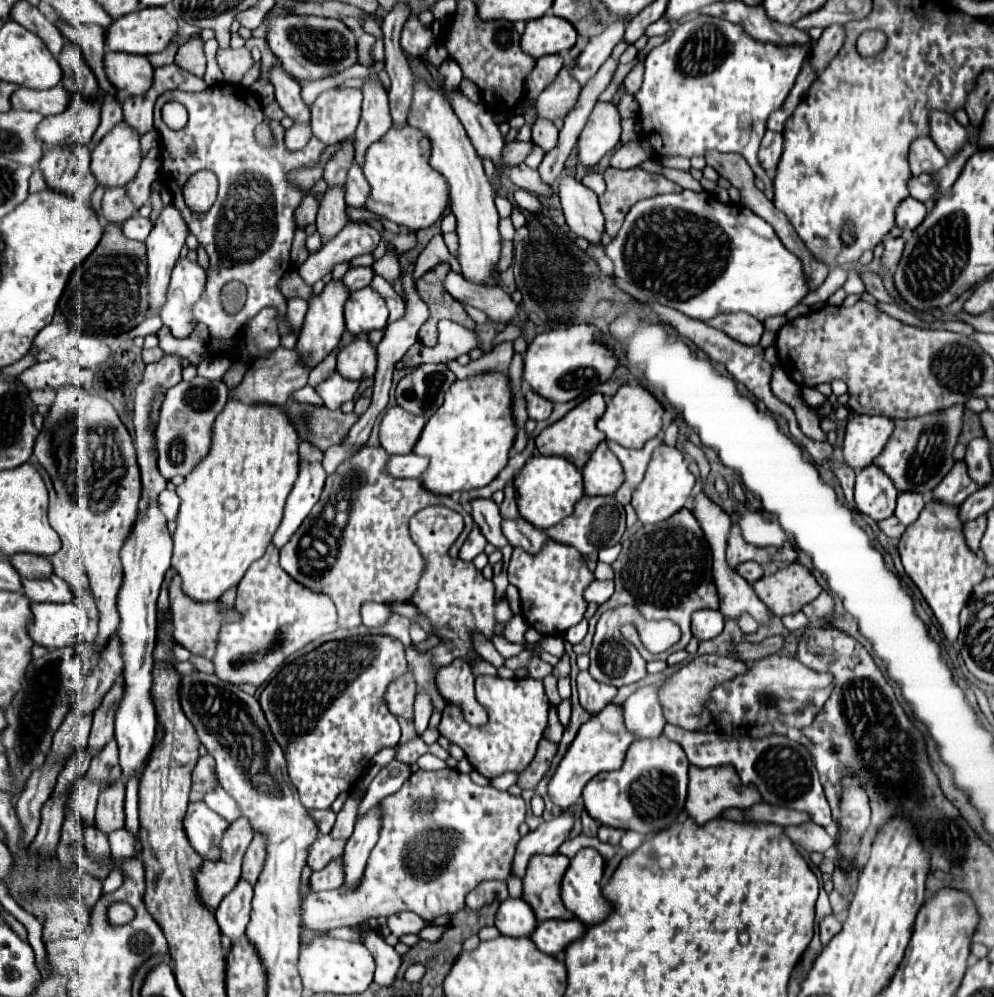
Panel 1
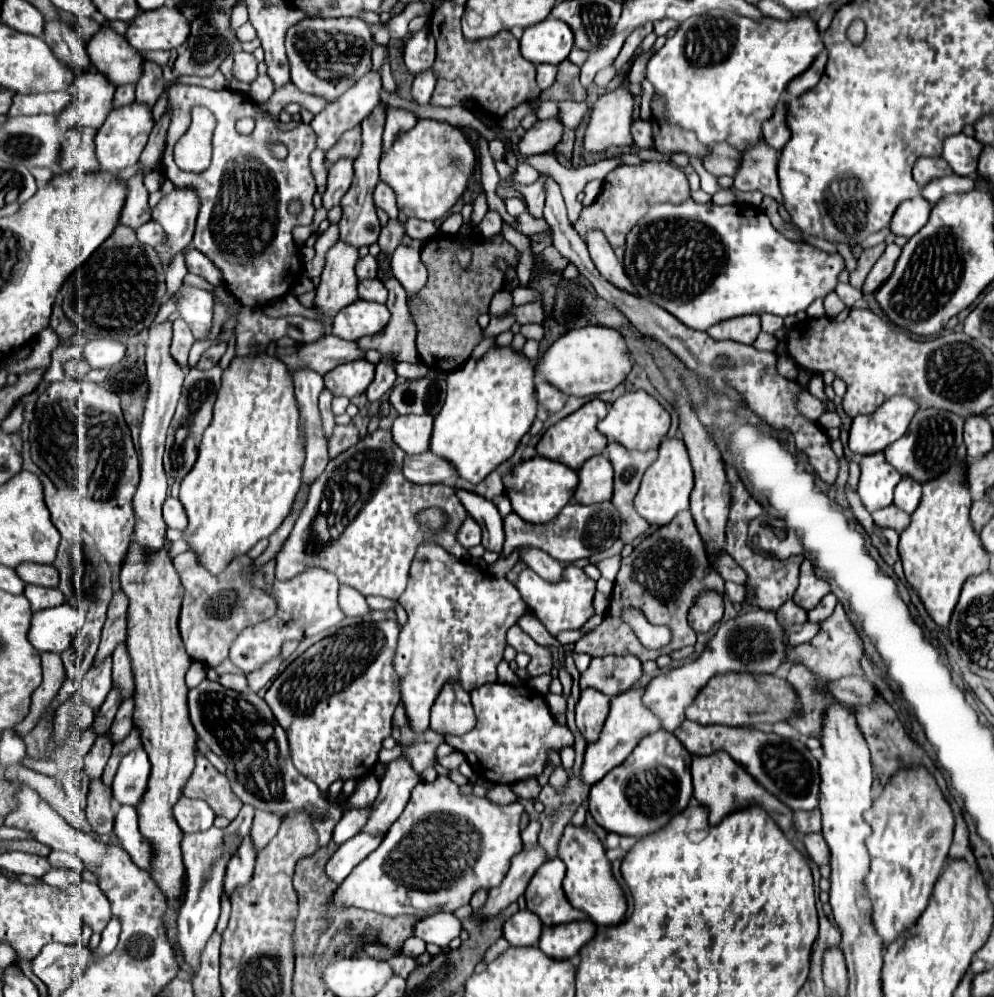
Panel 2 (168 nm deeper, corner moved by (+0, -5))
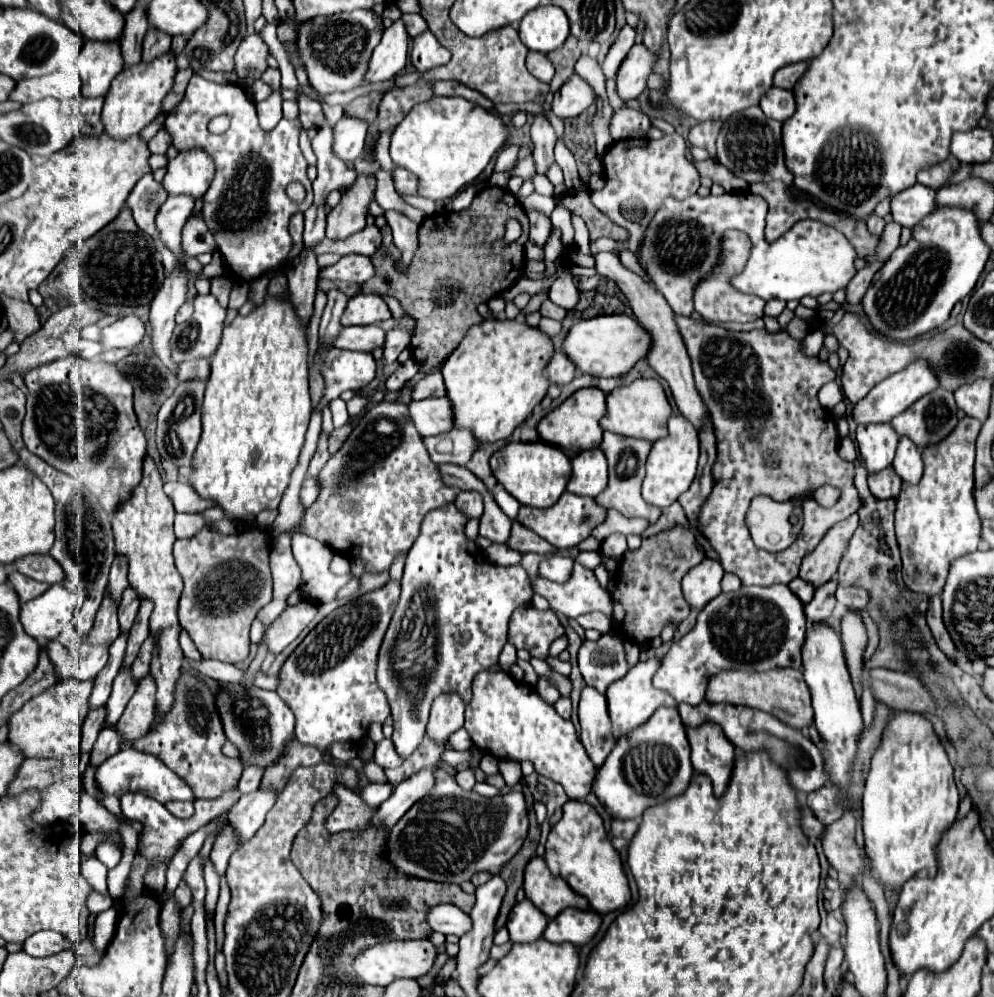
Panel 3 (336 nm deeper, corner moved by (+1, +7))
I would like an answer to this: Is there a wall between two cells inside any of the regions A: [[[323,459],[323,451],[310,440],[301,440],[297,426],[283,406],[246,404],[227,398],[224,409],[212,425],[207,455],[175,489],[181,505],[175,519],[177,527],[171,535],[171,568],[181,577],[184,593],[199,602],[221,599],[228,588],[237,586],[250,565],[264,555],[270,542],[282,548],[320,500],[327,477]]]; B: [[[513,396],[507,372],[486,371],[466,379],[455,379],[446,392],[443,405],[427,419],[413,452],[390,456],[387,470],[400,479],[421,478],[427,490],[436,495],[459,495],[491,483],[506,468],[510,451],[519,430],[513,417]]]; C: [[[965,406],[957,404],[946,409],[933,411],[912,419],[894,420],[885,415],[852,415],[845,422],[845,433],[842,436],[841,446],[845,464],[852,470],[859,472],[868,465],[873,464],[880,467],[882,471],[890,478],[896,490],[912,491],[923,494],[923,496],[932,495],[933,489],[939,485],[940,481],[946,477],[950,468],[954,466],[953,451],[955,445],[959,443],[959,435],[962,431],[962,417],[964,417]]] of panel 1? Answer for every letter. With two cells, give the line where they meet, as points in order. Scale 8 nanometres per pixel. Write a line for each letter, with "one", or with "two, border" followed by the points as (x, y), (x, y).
A: two, border (301, 440), (298, 443), (298, 474), (285, 500), (282, 518), (273, 533), (272, 541)
B: two, border (413, 452), (428, 458), (428, 465), (421, 477)
C: two, border (895, 420), (893, 430), (885, 446), (873, 459), (873, 463)

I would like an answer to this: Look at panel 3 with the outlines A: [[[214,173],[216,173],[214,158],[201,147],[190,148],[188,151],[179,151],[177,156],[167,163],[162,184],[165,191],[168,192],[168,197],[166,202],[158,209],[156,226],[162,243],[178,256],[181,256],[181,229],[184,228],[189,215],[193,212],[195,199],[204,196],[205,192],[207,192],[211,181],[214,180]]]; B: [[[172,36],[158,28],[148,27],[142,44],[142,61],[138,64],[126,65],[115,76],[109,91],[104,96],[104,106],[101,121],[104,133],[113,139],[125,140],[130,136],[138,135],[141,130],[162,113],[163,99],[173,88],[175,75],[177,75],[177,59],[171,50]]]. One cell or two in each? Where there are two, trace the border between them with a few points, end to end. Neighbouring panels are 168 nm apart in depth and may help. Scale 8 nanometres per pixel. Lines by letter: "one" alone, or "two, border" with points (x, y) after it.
A: two, border (168, 195), (189, 194), (194, 199)
B: two, border (170, 49), (147, 62), (142, 61)

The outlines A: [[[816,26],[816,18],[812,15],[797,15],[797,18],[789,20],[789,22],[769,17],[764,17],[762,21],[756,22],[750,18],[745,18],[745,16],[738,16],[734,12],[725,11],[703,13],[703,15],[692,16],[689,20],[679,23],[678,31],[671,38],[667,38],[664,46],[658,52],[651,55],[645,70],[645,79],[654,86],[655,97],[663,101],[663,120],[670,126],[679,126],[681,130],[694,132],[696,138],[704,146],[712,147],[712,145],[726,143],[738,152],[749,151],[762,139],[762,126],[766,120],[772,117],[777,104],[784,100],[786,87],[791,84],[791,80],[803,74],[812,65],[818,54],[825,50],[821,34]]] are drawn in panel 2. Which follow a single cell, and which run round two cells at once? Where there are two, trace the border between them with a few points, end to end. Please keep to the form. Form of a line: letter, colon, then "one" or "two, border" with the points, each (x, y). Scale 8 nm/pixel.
A: one

